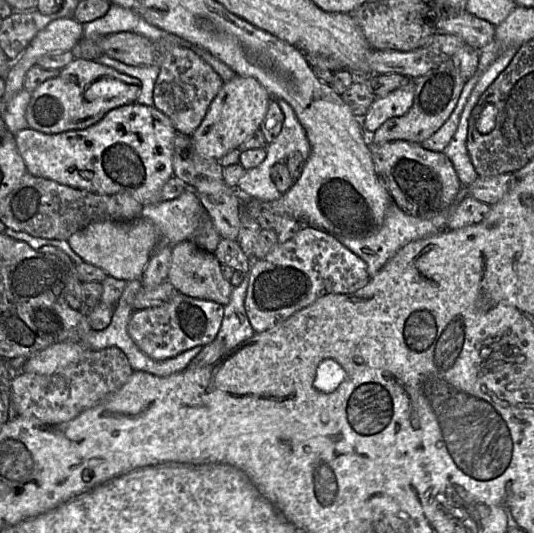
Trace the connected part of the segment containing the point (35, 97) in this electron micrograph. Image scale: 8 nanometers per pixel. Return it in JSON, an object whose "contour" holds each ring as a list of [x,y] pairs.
{"contour":[[[74,59],[57,77],[47,79],[31,93],[26,120],[29,128],[49,134],[84,129],[113,108],[136,102],[140,88],[140,80],[110,66],[95,60]]]}

